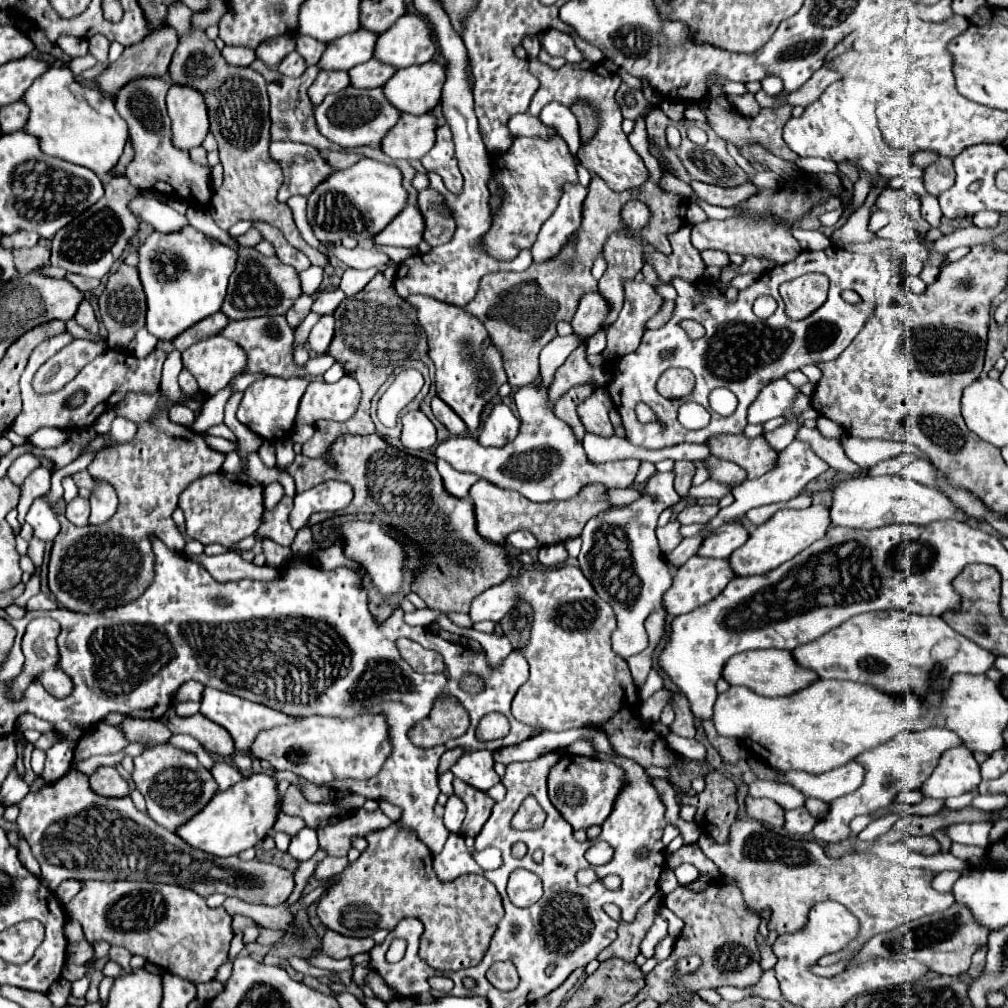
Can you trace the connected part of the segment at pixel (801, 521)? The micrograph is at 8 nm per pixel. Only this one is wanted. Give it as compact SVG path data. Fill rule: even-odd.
M810 505L806 509L782 509L776 511L766 523L752 529L750 539L730 555L730 565L738 575L764 575L784 561L822 539L830 527L830 511L824 505Z

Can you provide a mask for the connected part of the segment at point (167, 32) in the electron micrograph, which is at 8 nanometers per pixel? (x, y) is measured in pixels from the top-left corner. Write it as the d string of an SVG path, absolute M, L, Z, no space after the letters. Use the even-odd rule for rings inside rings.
M162 27L162 29L156 29L154 33L146 35L140 43L132 45L132 47L126 47L122 57L112 63L98 79L98 87L106 93L116 93L118 89L122 89L122 85L138 79L138 77L164 77L168 73L168 65L172 61L172 53L178 45L178 37L176 37L176 31L172 27Z

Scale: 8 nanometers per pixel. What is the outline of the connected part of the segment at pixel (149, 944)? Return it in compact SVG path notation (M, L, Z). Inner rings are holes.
M86 881L82 893L68 903L70 919L82 925L86 941L106 941L142 955L150 963L194 983L208 983L228 961L232 917L222 909L210 909L206 900L180 885L146 885L146 881Z

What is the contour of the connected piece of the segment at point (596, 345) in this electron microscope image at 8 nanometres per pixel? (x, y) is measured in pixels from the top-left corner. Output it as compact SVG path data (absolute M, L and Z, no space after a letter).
M598 331L596 333L596 337L592 337L590 341L588 341L588 355L598 355L598 353L602 353L604 351L604 347L606 347L606 331Z

